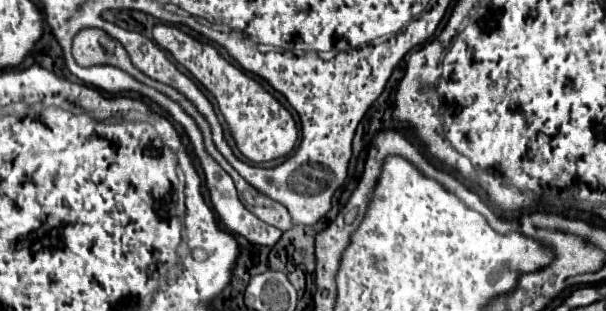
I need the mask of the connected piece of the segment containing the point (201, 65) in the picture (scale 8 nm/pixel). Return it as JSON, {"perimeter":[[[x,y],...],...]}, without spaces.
{"perimeter":[[[158,23],[154,27],[154,41],[158,41],[162,49],[170,51],[174,59],[182,63],[216,97],[216,103],[226,123],[230,125],[238,149],[250,161],[254,163],[272,161],[278,157],[286,157],[294,149],[298,139],[298,127],[292,113],[280,101],[276,101],[276,97],[270,95],[260,85],[260,81],[256,81],[252,75],[248,75],[246,71],[224,59],[216,49],[216,45],[202,43],[196,37],[184,33],[178,25],[166,25],[166,23]]]}

